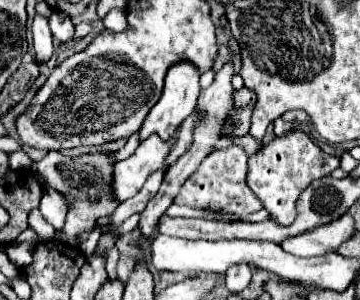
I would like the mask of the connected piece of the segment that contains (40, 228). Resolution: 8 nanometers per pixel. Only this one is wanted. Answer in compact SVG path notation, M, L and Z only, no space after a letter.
M33 209L31 213L29 213L29 225L35 229L35 233L39 235L39 239L41 241L49 241L49 239L53 239L53 233L55 233L55 229L53 229L53 225L41 215L41 211L39 209Z

